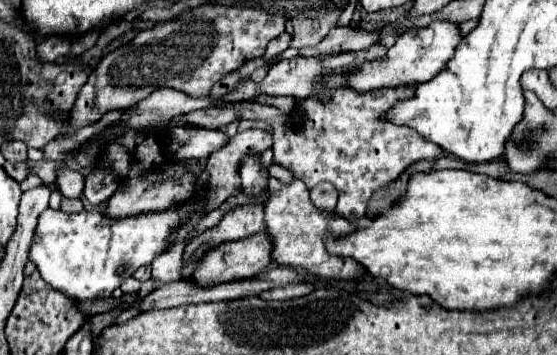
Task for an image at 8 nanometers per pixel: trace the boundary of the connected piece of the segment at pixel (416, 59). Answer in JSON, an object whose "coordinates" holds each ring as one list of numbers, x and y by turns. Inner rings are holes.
{"coordinates":[[432,22,426,28,410,30,396,40,396,44,388,50,388,54,384,58,364,62,364,66,360,66,360,70,352,70,352,74,348,74,348,78,340,78,338,74,332,74,332,78,322,78,322,82,318,84,318,88,312,96,316,96,320,102,330,102,334,90,338,90,338,88,350,88,350,90,362,94,362,92,374,92,380,88,424,84,446,66,448,58,452,58,460,40,462,40,462,36,458,32,458,26,454,26,450,22]]}

